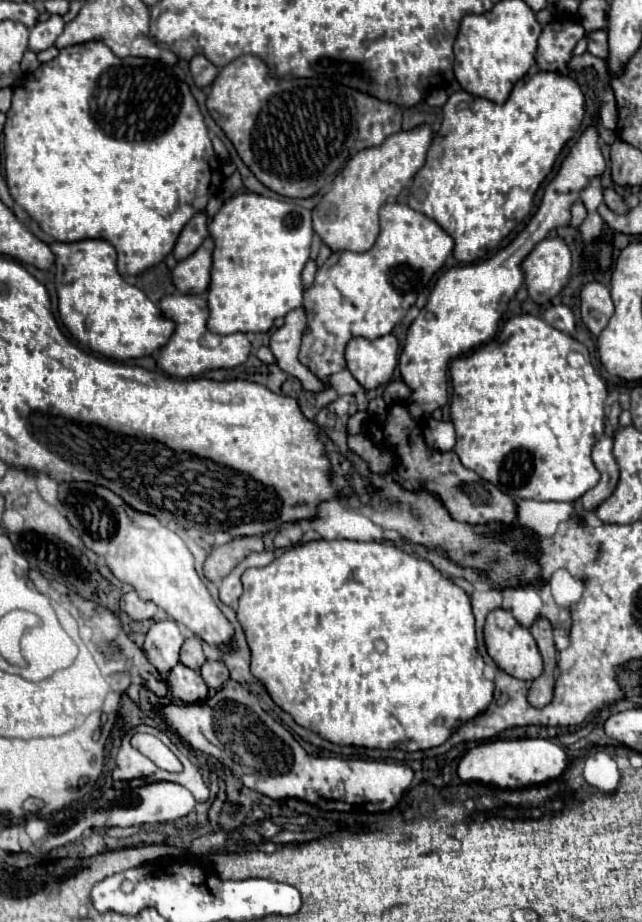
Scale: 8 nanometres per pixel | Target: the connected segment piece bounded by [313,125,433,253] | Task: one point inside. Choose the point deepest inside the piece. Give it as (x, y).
(346, 218)

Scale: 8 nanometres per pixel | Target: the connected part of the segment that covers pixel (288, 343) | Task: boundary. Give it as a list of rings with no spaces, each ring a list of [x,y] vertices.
[[[299,307],[285,315],[285,325],[273,333],[269,347],[273,355],[277,357],[277,365],[283,371],[297,377],[305,389],[319,391],[325,387],[325,381],[317,379],[307,367],[299,363],[299,347],[301,347],[303,329],[305,329],[305,311],[303,307]]]

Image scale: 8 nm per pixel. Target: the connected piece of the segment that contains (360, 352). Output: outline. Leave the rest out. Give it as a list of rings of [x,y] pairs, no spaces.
[[[383,335],[375,341],[355,337],[345,349],[347,369],[365,389],[375,389],[391,379],[397,365],[397,355],[399,343],[393,335]]]

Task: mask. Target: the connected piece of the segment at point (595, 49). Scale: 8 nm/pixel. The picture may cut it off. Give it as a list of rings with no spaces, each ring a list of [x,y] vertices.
[[[593,31],[587,35],[589,37],[589,53],[595,57],[607,59],[609,57],[609,47],[607,47],[607,31]]]

